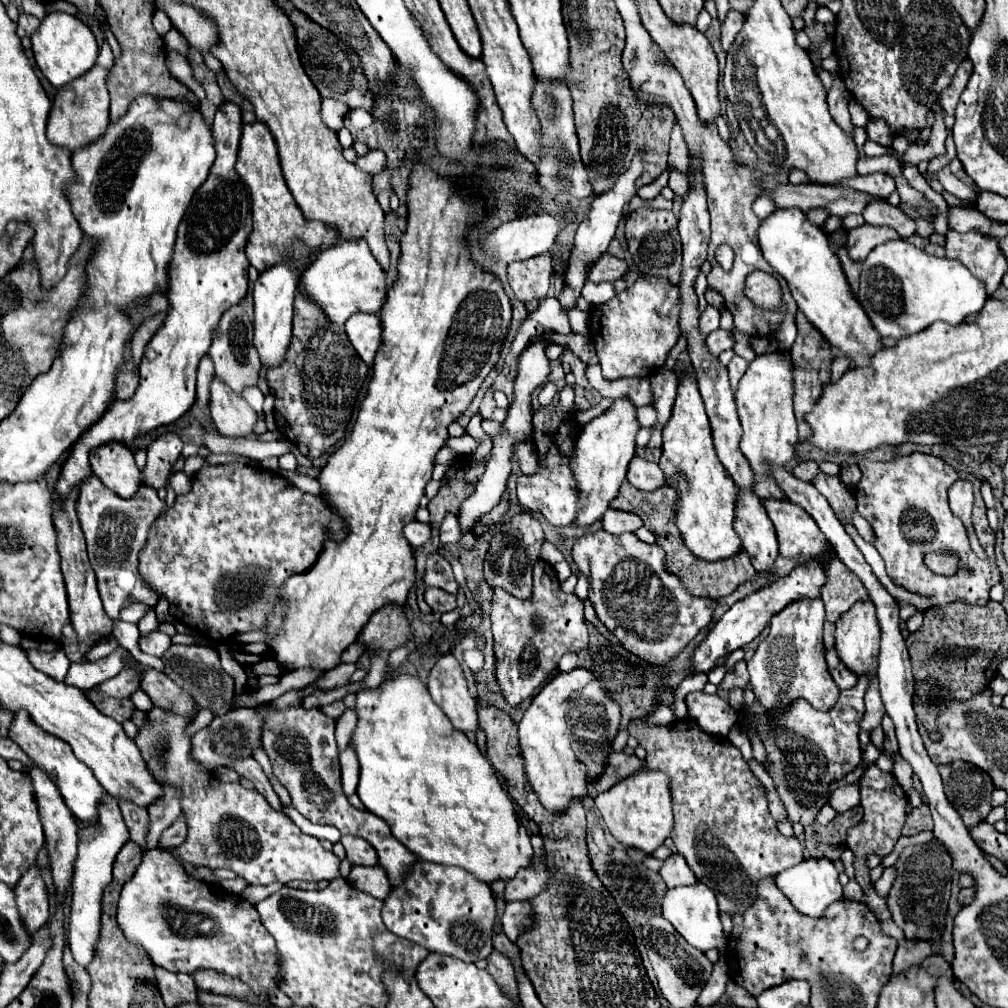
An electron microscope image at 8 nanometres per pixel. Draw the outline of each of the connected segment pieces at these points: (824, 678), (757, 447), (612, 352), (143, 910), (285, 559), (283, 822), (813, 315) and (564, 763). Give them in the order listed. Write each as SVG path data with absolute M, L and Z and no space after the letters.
M800 598L782 608L770 620L770 634L760 642L754 656L748 660L750 684L756 698L770 710L780 710L794 698L804 698L816 710L828 710L836 704L840 690L836 688L824 660L822 628L824 602L822 598Z
M786 352L756 356L756 360L748 366L746 374L738 384L734 400L744 428L740 452L746 456L756 476L772 476L774 468L786 468L786 464L794 458L798 430L796 416L792 410L792 394L792 360Z
M640 276L634 286L590 310L590 336L606 380L622 376L648 376L656 372L654 368L664 366L668 352L680 338L680 300L674 302L666 318L658 314L658 308L668 298L670 288L672 284L668 280Z
M154 848L144 852L140 866L132 880L128 880L122 888L118 900L118 926L124 932L126 940L144 948L150 960L170 972L194 972L196 968L216 970L222 974L230 974L234 978L244 980L256 996L268 996L268 988L276 986L276 944L274 938L268 934L260 916L252 904L222 890L216 884L200 882L186 874L182 864L162 848Z
M238 462L202 466L192 478L192 490L176 496L174 506L152 524L148 542L140 552L140 574L158 594L168 598L170 614L176 620L212 640L228 640L238 632L264 628L266 612L274 608L284 580L306 572L316 562L324 530L332 530L336 538L346 534L342 520L320 496L302 492L278 472Z
M152 706L152 710L146 712L144 726L138 730L138 736L134 738L148 766L148 772L152 772L158 784L176 786L182 794L180 806L188 824L188 836L176 848L176 856L192 866L228 868L238 876L246 878L248 884L262 884L262 886L272 882L288 884L292 880L334 880L336 876L340 876L338 872L340 860L334 856L334 852L324 850L318 838L304 834L288 816L272 810L262 794L254 790L246 790L240 782L220 782L208 768L204 768L198 760L192 758L192 736L186 734L186 728L194 722L194 718L196 714L180 716L172 710Z
M780 208L766 216L758 228L758 242L764 260L788 282L788 288L804 316L832 344L834 356L850 356L852 366L864 366L882 348L878 332L868 322L866 312L856 302L838 256L828 244L828 236L814 226L800 208Z
M574 668L570 672L558 672L534 698L518 724L518 746L524 758L524 772L540 802L550 812L562 812L572 798L586 796L586 782L600 776L606 758L612 752L612 740L618 732L620 708L604 692L600 680L590 670Z

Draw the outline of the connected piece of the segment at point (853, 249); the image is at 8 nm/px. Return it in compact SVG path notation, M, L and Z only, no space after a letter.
M864 224L860 228L848 230L846 248L852 260L864 260L876 246L886 244L890 240L898 240L900 234L894 228L888 226L872 226Z

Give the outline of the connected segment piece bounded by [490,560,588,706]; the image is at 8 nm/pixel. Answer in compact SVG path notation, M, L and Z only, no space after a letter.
M538 560L534 568L532 598L516 600L502 588L494 588L492 598L492 632L496 654L496 678L502 694L512 706L532 696L532 692L548 678L566 652L580 652L588 646L588 628L584 606L576 594L560 590L554 568Z

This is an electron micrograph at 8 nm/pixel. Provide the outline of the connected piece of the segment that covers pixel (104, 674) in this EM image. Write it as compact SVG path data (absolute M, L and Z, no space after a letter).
M118 648L116 652L98 662L72 662L64 682L80 690L90 690L104 680L116 676L124 668L124 652L124 648Z

